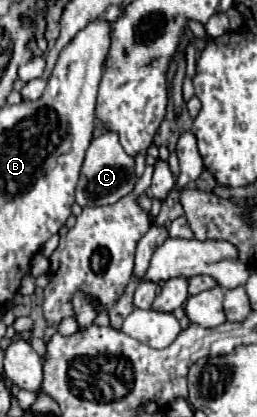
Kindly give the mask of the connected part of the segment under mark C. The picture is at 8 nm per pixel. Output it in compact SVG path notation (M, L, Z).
M104 131L102 135L94 137L88 151L86 159L80 171L80 181L76 185L76 203L80 207L102 207L102 205L112 205L124 195L128 195L134 185L136 185L136 161L130 157L118 139L118 133L114 131Z

